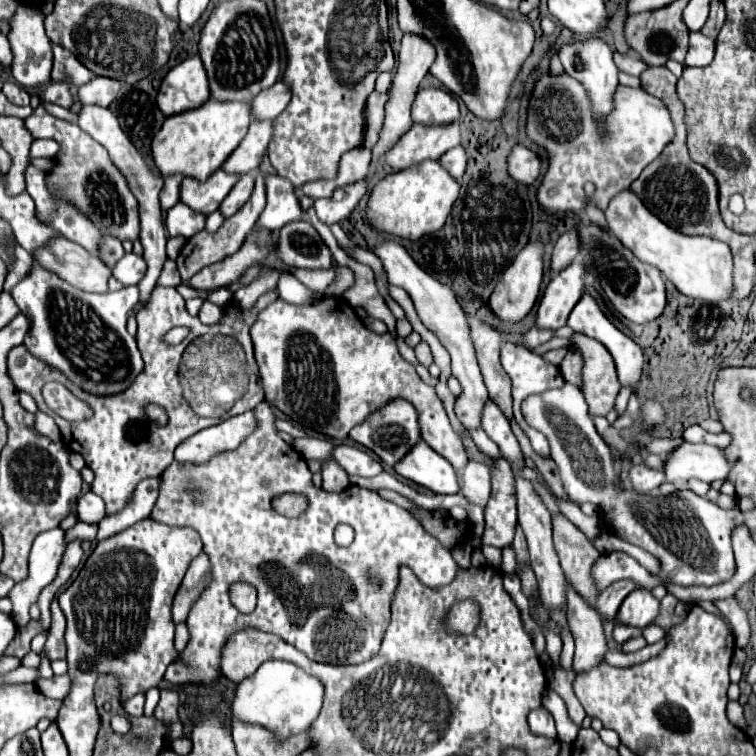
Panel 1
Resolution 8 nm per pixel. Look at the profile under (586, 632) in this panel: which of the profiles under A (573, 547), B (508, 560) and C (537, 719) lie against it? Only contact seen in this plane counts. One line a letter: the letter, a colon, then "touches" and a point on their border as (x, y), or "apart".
A: touches (580, 594)
B: apart
C: apart

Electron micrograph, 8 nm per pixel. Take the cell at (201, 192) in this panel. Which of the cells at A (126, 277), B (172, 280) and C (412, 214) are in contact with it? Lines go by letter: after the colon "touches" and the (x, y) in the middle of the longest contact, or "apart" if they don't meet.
A: apart
B: apart
C: apart

